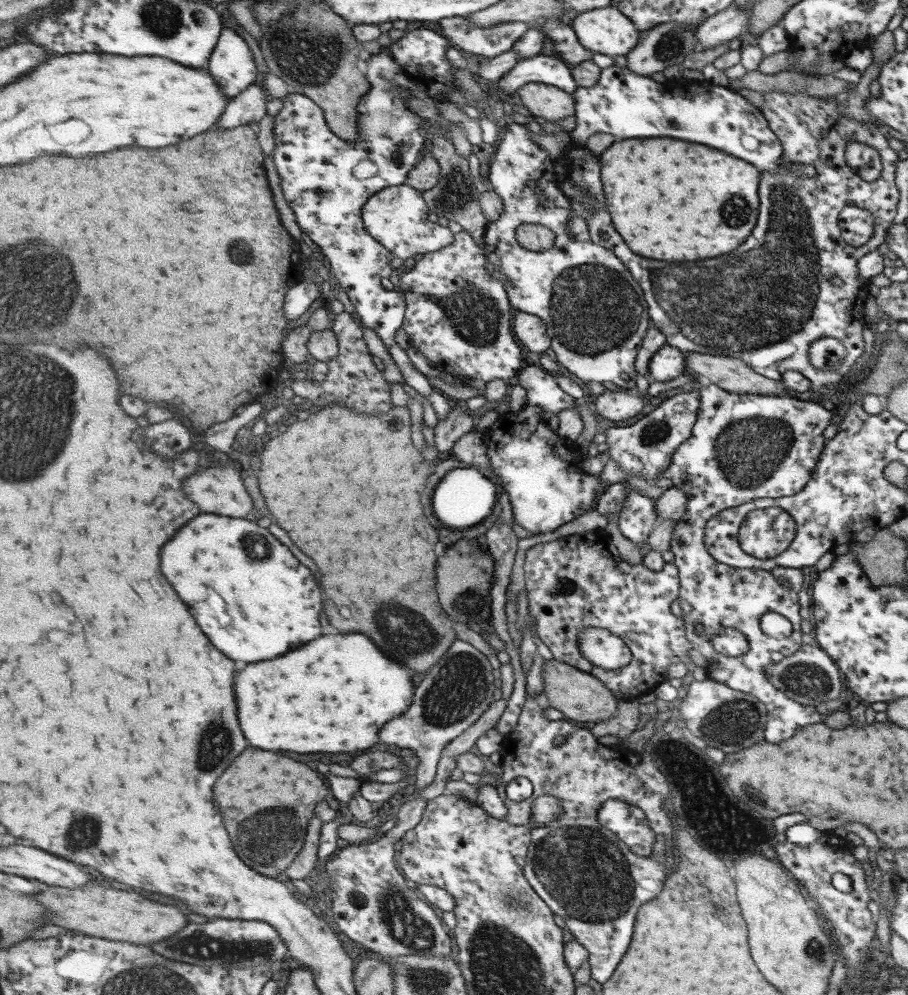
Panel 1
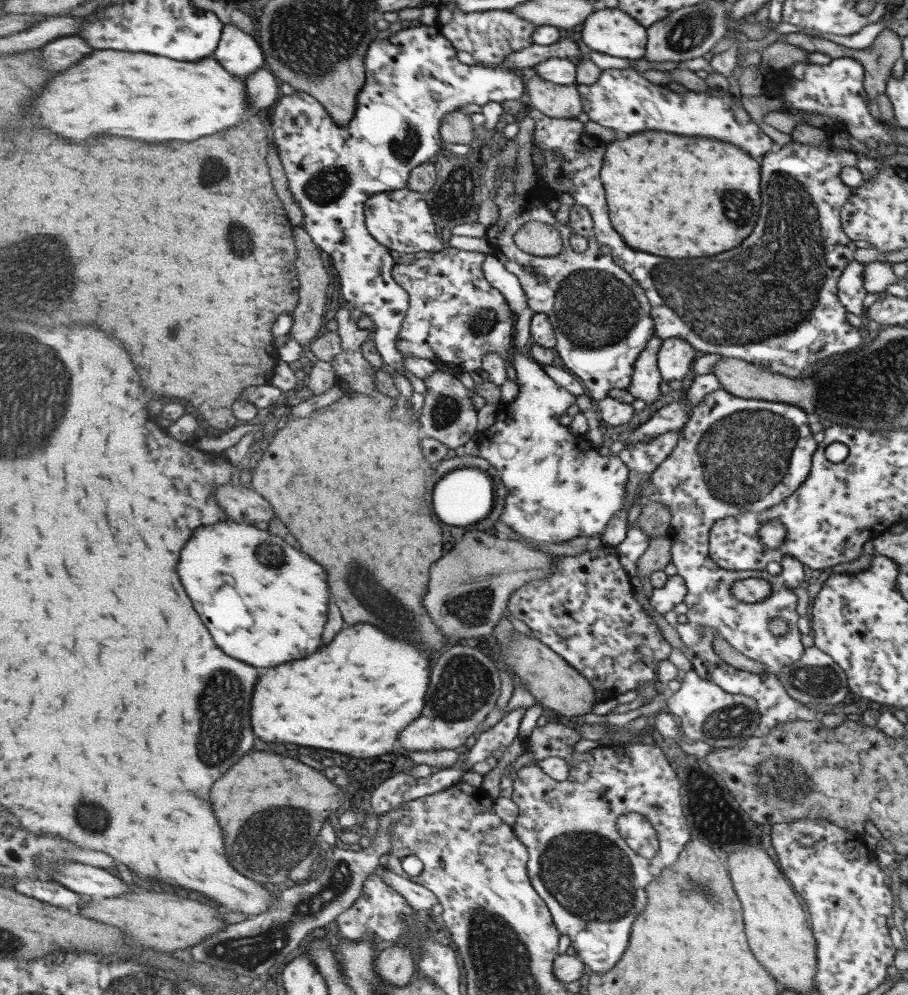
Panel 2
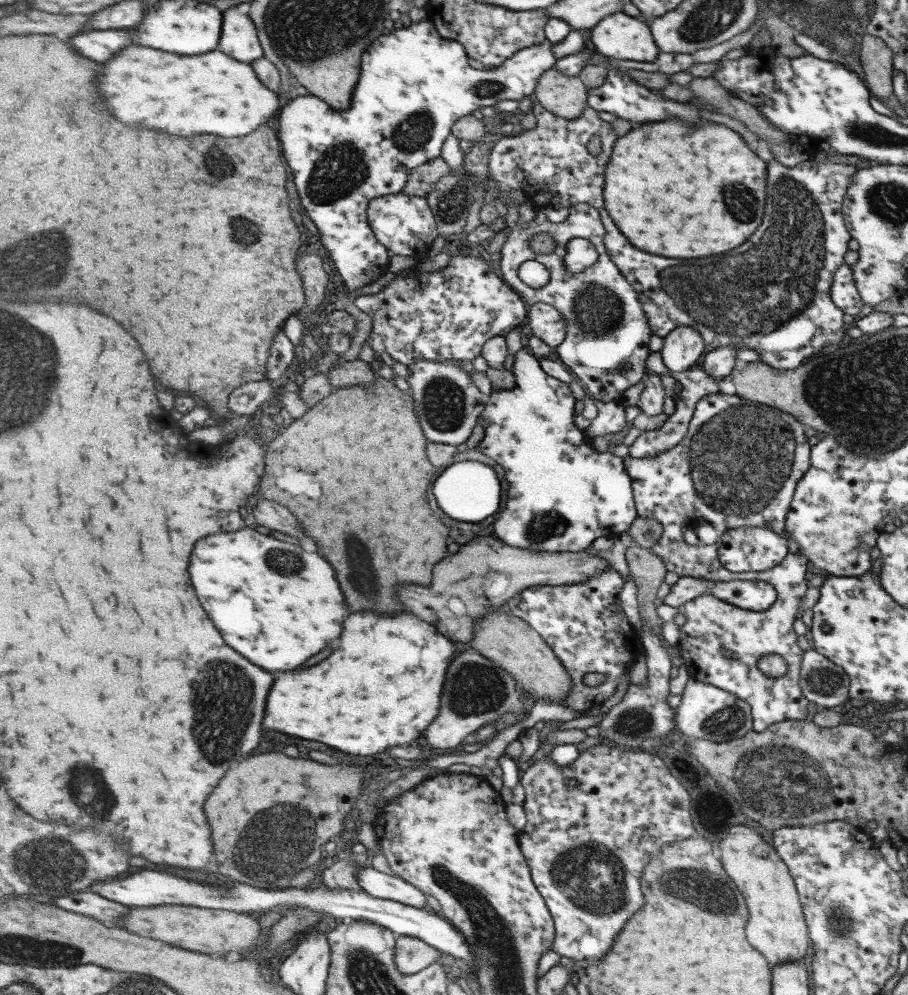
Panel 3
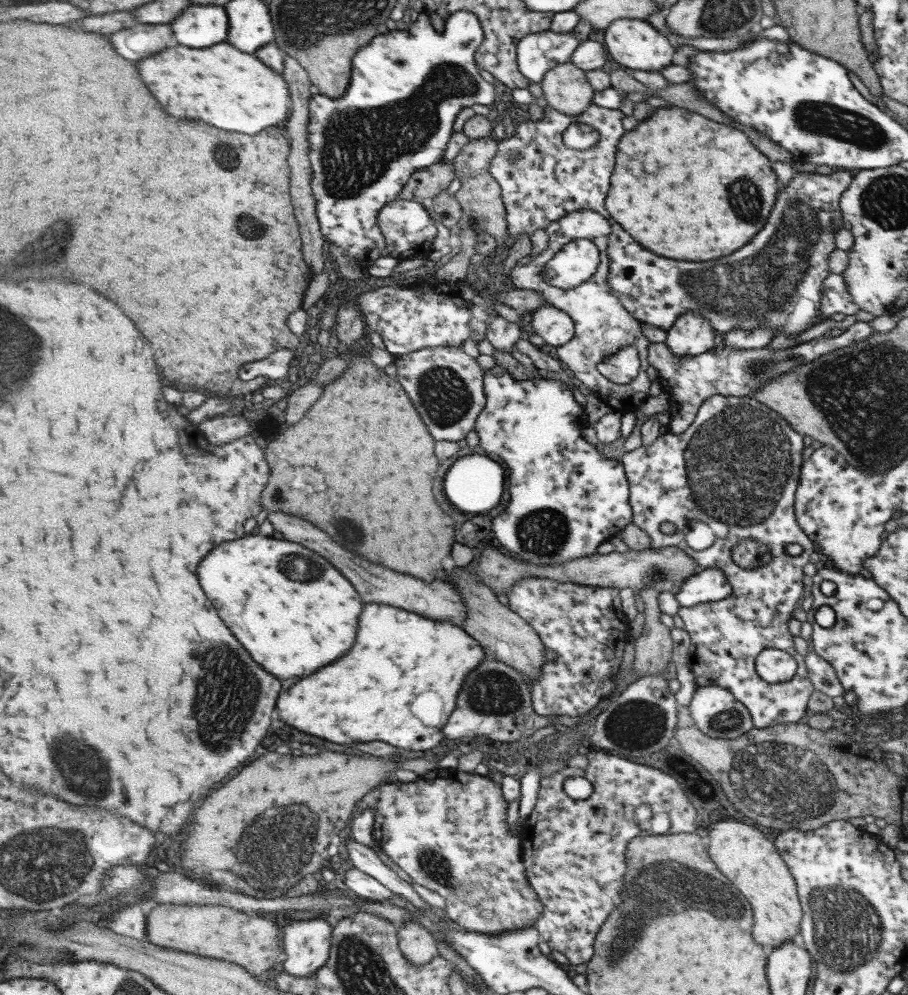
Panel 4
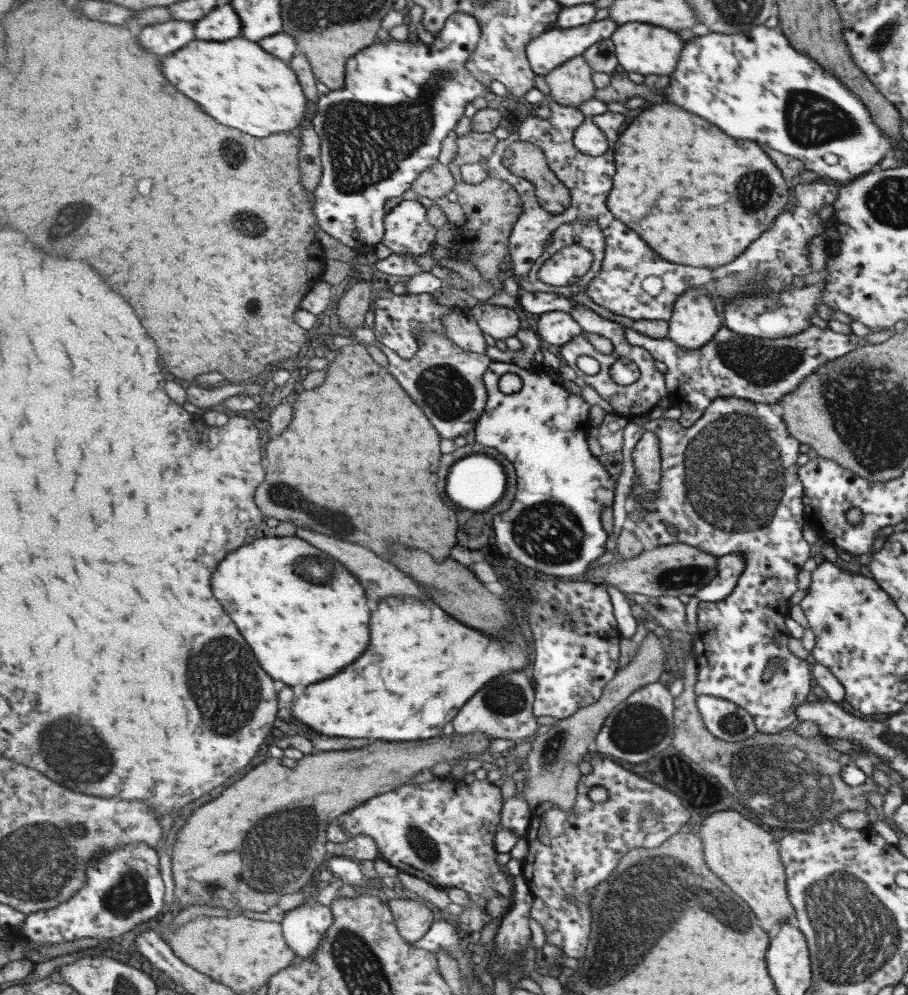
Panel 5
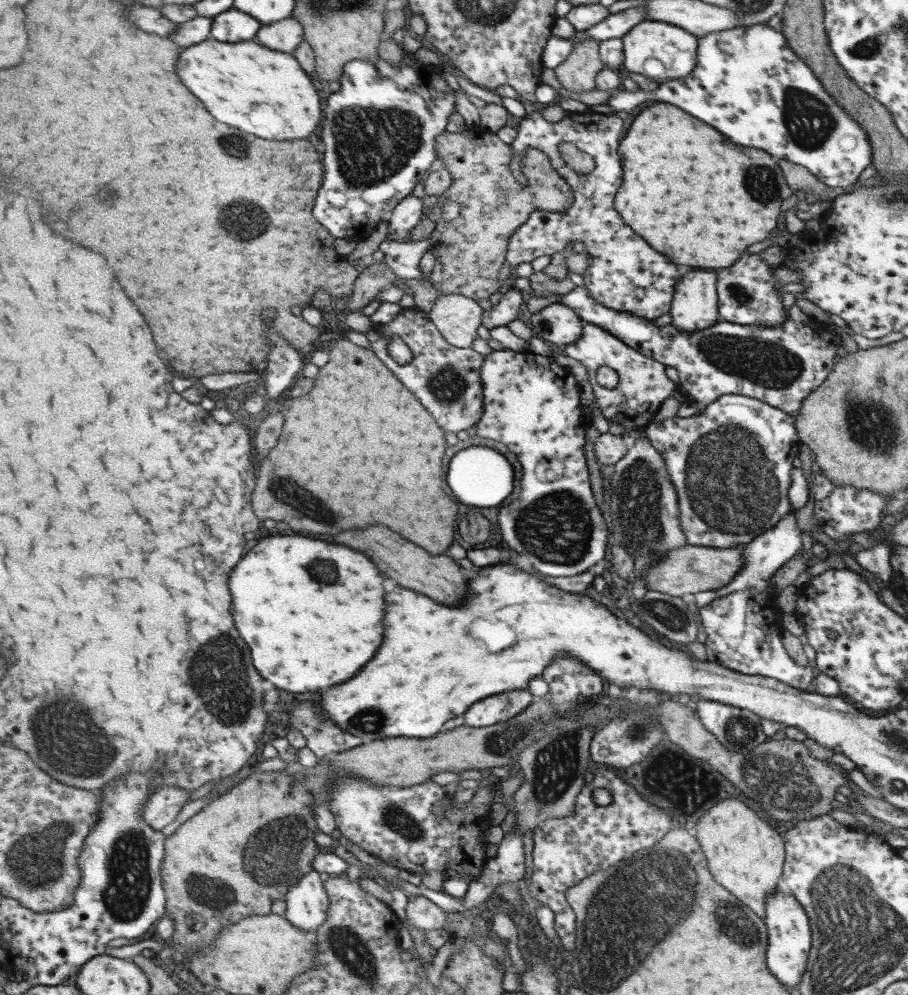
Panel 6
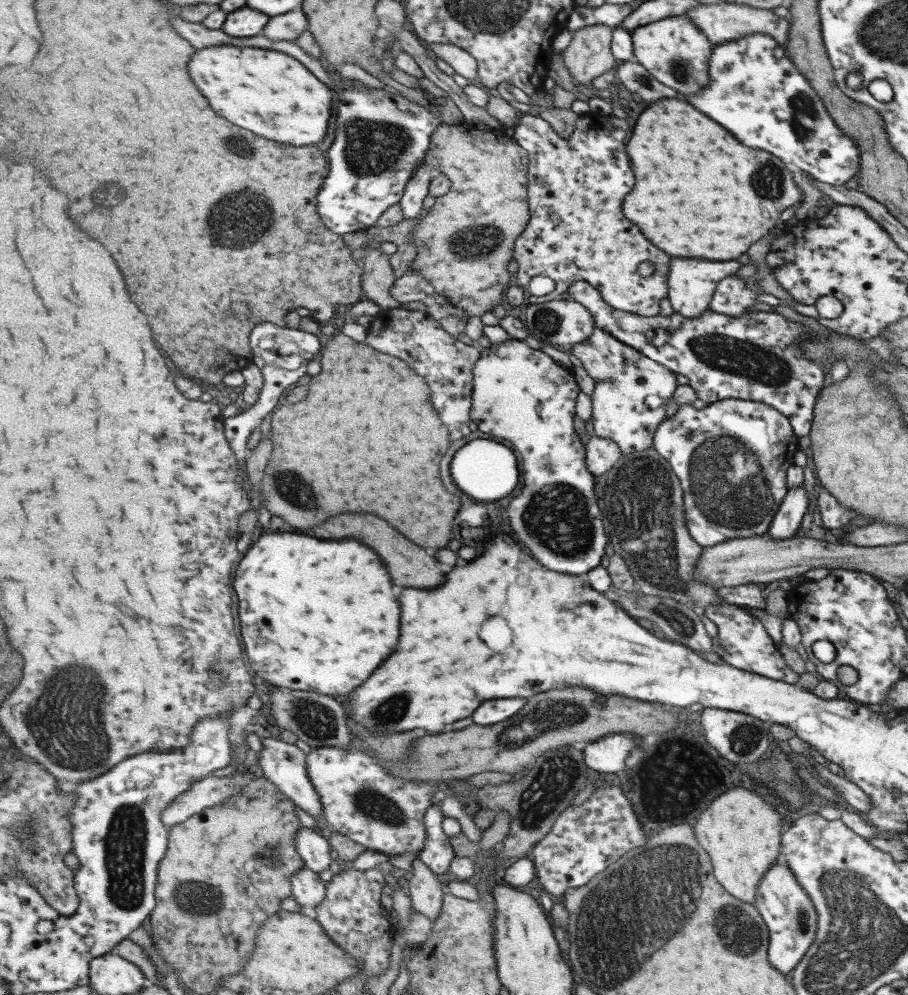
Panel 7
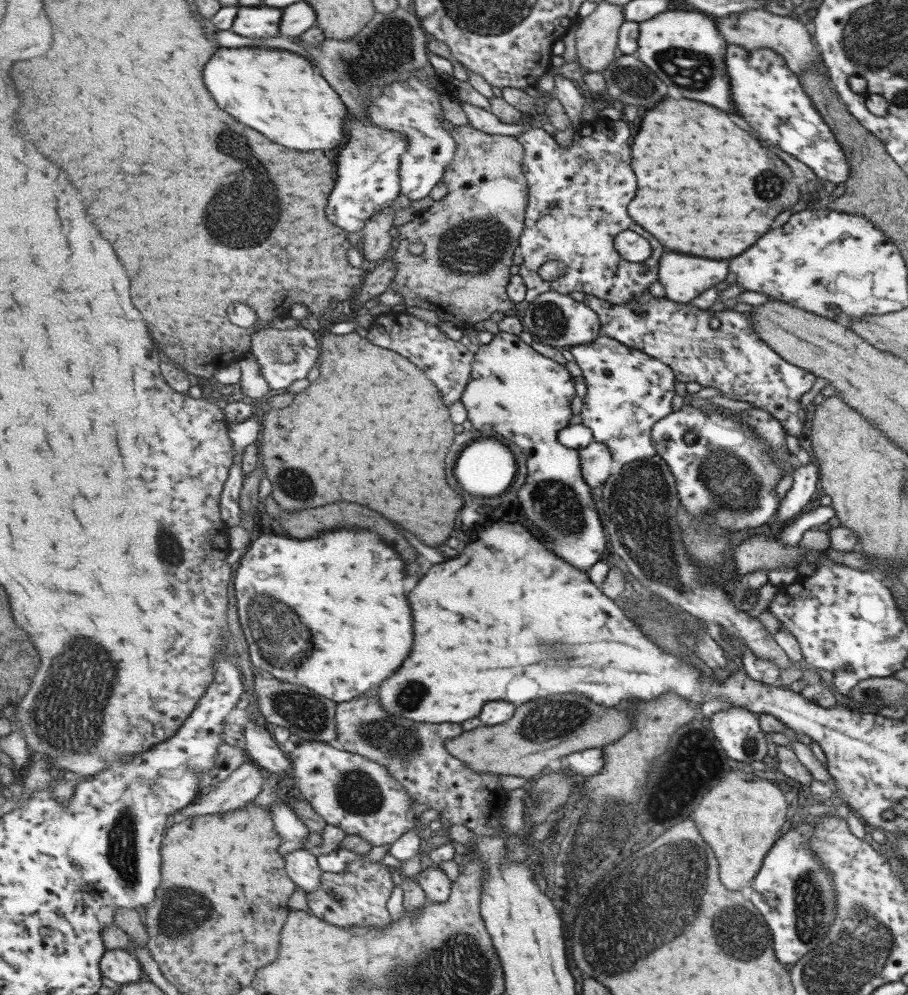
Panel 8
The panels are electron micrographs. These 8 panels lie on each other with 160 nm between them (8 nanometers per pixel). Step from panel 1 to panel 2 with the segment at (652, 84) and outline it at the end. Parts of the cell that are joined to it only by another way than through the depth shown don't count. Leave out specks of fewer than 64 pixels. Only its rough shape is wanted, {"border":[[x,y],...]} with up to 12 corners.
{"border":[[633,69],[578,85],[589,120],[776,147],[731,97],[674,93]]}

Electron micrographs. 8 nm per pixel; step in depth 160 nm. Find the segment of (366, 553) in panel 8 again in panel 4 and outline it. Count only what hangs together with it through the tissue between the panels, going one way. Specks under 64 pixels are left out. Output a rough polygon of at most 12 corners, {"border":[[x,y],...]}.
{"border":[[245,536],[201,586],[277,678],[357,642],[363,602],[323,554]]}

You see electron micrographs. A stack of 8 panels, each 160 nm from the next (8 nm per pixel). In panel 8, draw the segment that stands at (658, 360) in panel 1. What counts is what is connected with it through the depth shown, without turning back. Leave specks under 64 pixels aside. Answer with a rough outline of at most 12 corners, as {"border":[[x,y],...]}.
{"border":[[669,252],[659,264],[666,299],[687,304],[721,282],[725,260]]}

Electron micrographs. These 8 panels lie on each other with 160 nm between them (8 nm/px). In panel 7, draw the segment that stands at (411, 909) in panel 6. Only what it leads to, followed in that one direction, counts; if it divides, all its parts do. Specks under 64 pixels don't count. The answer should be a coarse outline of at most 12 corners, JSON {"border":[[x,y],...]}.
{"border":[[413,862],[410,900],[415,912],[435,922],[446,885],[425,862]]}

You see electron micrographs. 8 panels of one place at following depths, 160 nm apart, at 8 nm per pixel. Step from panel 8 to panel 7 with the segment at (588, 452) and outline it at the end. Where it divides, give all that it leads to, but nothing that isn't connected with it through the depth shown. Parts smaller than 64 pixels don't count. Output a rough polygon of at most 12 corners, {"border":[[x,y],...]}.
{"border":[[594,436],[585,445],[594,476],[611,471],[624,455],[610,439]]}

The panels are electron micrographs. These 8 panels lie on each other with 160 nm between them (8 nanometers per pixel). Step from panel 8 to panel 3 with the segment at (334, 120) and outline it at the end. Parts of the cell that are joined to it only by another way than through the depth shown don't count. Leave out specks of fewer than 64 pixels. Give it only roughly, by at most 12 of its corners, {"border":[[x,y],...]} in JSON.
{"border":[[131,45],[99,88],[127,124],[244,137],[282,110],[221,50]]}

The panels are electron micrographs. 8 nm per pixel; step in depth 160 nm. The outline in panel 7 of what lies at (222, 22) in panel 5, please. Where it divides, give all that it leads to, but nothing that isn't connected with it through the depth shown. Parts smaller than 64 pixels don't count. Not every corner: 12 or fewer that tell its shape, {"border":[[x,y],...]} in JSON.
{"border":[[245,6],[224,31],[237,38],[263,34],[271,16]]}

